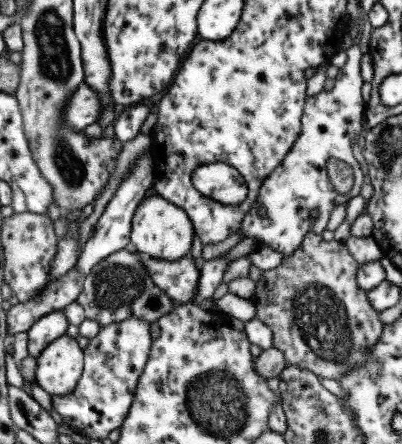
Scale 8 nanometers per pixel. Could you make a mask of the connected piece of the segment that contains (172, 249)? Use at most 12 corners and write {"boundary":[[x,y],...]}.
{"boundary":[[150,192],[136,209],[130,245],[151,258],[190,257],[184,210]]}

